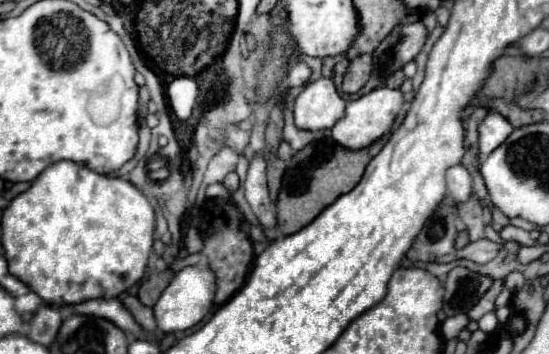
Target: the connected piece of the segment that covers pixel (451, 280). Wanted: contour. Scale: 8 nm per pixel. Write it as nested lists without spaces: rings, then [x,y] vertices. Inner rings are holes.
[[[453,268],[445,280],[443,312],[445,316],[469,312],[491,286],[489,276],[473,274],[467,268]]]

